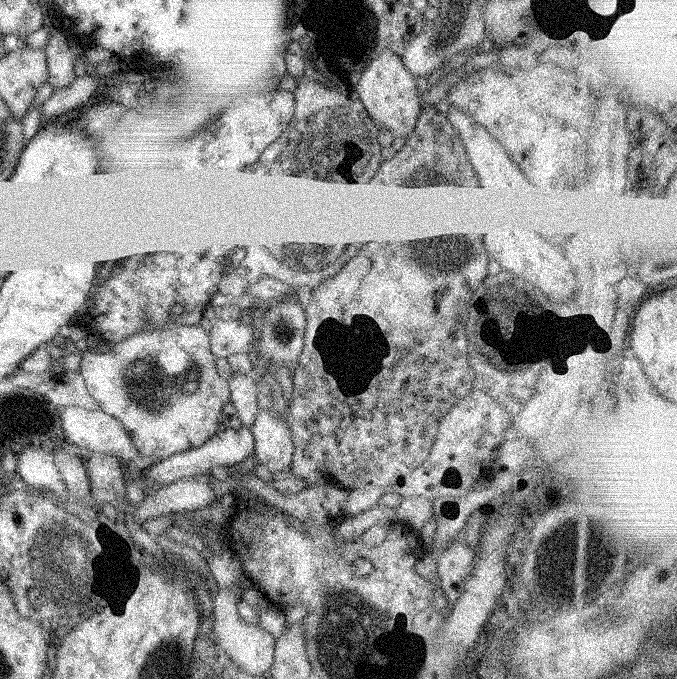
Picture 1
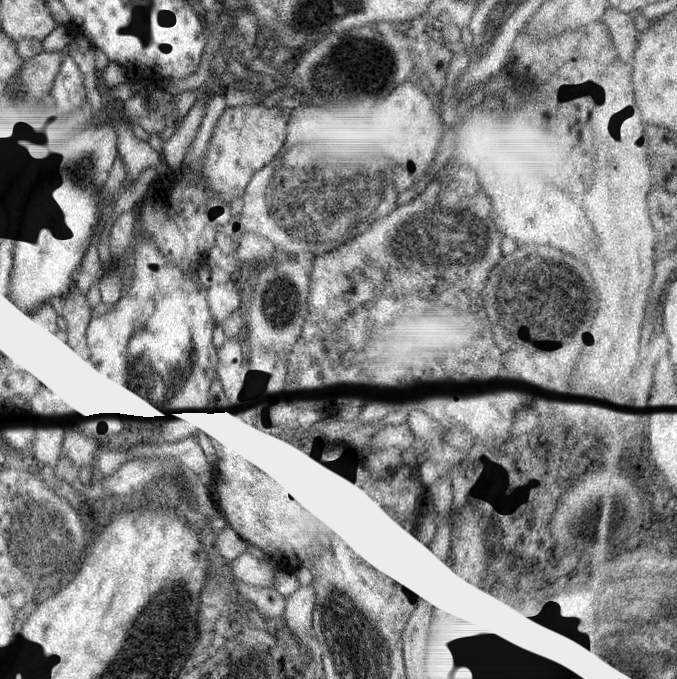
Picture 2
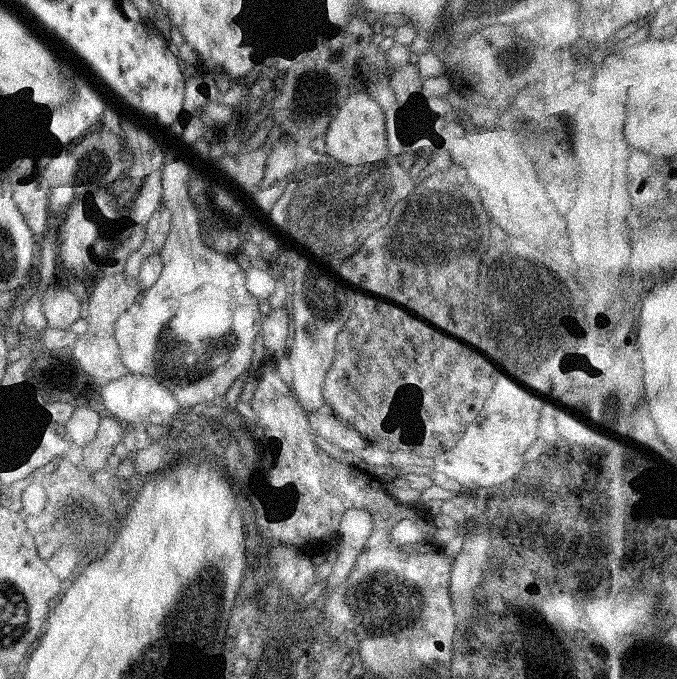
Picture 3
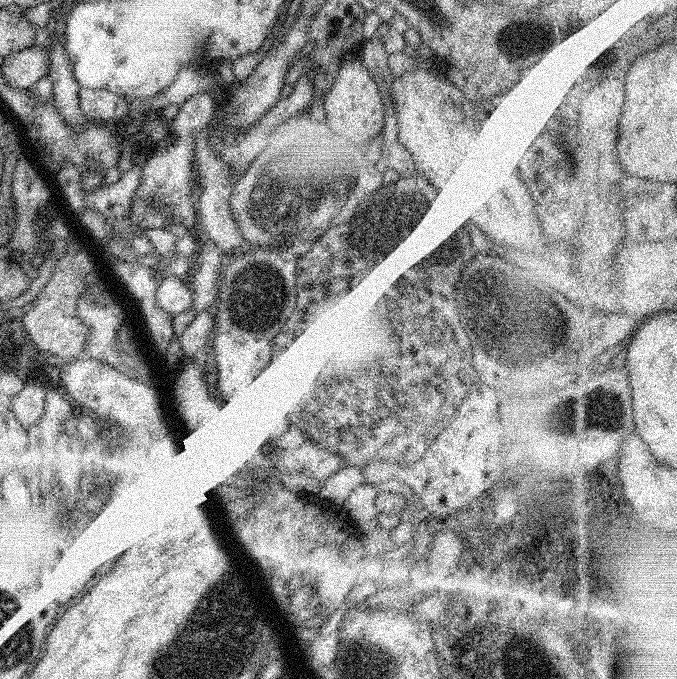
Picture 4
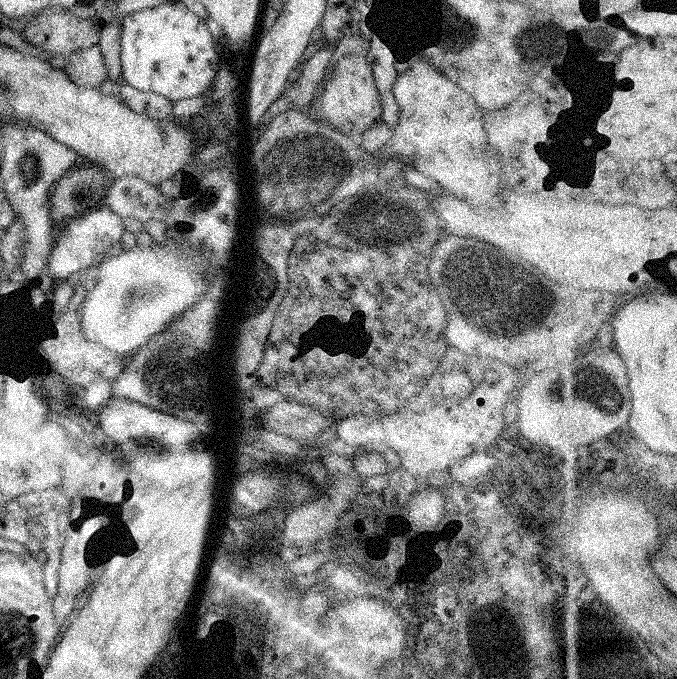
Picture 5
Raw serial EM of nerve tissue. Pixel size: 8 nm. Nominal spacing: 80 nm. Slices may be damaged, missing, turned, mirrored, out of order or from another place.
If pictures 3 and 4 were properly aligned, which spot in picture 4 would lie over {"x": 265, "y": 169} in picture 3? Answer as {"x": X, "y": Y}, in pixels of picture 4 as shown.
{"x": 268, "y": 137}

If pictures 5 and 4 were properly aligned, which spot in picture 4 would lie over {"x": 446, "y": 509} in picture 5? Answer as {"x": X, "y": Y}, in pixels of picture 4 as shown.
{"x": 462, "y": 537}

